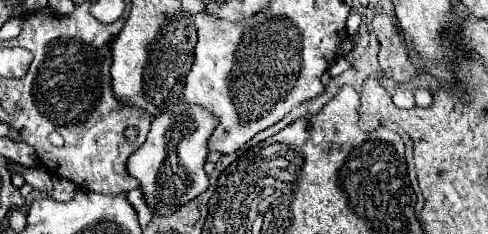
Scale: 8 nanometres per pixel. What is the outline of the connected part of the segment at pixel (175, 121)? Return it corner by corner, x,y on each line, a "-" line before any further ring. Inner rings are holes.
178,100
170,110
154,118
146,142
128,160
128,172
138,180
154,216
170,216
208,188
208,176
204,172
206,144
216,124
218,120
202,110
202,106
186,104
184,100

